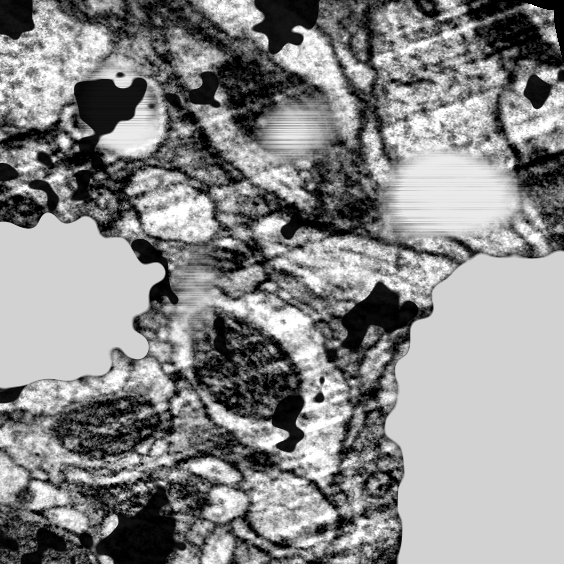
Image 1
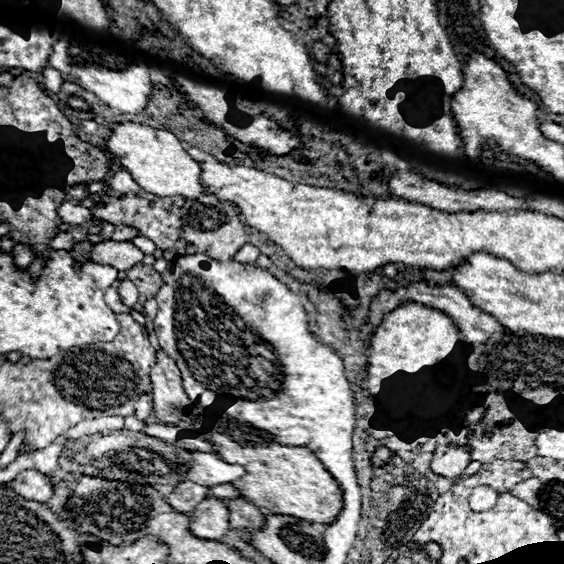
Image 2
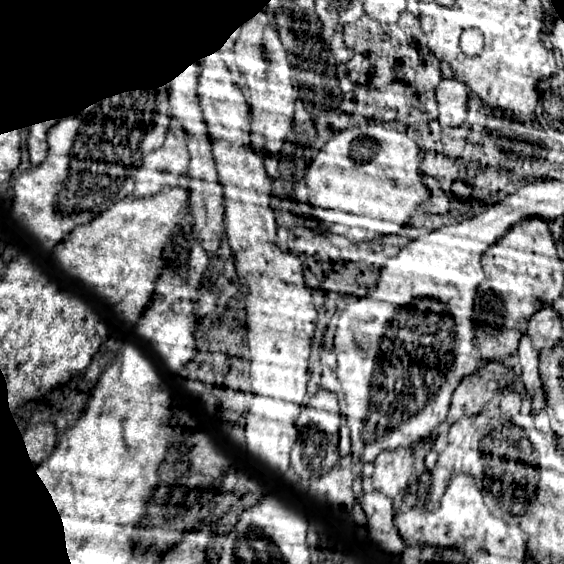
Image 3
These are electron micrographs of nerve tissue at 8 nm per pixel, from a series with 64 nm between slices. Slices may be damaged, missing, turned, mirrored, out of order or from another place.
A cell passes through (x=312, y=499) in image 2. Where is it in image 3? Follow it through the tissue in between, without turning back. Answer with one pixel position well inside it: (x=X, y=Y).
(x=523, y=269)

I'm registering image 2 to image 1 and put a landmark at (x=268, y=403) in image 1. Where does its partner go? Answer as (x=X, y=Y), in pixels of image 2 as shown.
(x=251, y=386)

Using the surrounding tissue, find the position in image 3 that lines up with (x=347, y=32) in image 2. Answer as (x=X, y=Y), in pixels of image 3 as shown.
(x=67, y=355)

